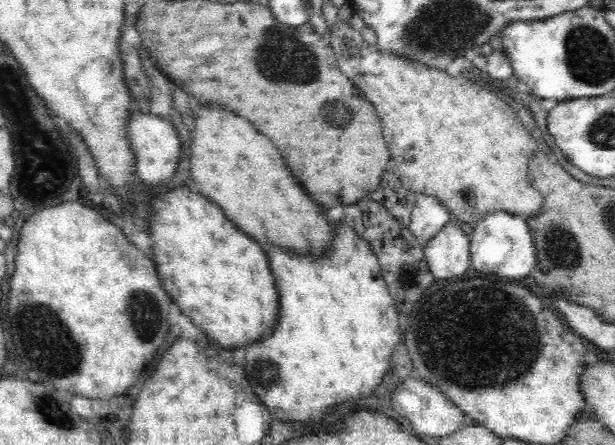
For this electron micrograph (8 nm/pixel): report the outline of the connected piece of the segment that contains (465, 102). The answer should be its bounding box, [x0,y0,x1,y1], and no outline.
[326,19,541,224]

